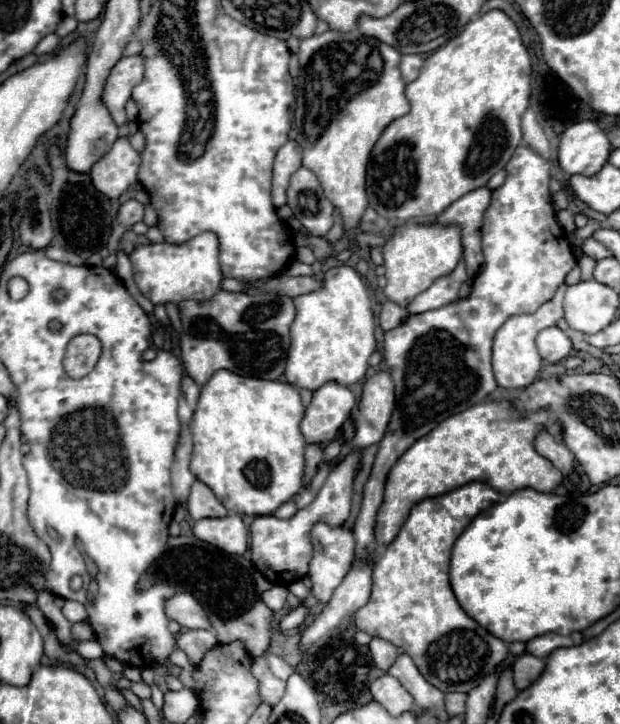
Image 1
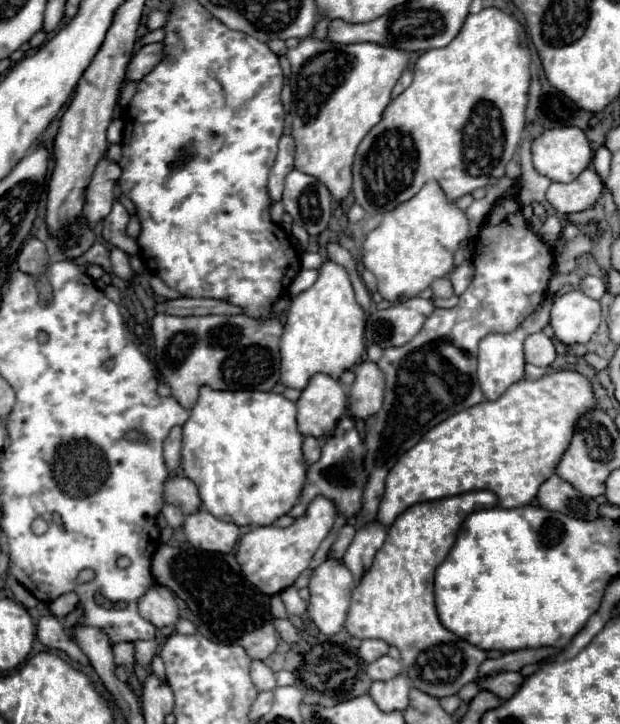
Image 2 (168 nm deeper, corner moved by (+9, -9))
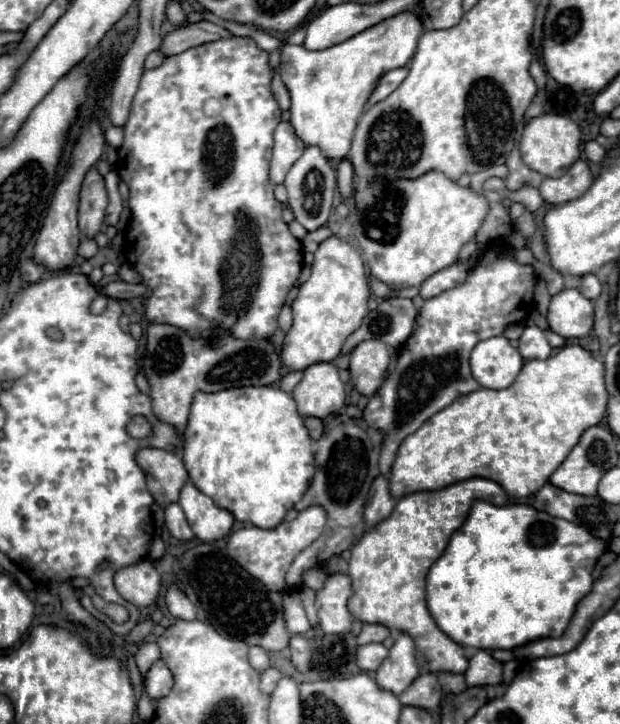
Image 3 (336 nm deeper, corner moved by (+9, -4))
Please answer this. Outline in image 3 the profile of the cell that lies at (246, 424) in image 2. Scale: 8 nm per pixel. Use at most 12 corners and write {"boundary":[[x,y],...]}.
{"boundary":[[275,387],[197,393],[189,479],[237,521],[277,527],[313,439]]}

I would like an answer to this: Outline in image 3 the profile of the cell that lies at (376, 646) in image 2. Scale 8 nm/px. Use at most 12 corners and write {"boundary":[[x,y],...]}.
{"boundary":[[365,623],[357,643],[383,641],[391,629],[379,623]]}

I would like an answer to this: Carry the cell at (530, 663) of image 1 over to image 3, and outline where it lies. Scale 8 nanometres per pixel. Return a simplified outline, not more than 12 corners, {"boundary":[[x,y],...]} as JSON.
{"boundary":[[489,651],[469,659],[469,687],[499,685],[503,667]]}

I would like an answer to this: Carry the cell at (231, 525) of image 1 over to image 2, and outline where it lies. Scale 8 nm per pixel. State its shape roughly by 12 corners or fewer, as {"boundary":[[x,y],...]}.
{"boundary":[[201,508],[183,534],[199,550],[227,554],[239,528]]}

